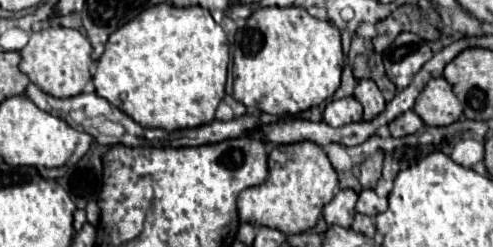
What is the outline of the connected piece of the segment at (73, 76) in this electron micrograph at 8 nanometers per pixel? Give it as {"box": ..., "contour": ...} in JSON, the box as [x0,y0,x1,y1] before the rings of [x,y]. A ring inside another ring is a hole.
{"box":[19,25,91,97],"contour":[[[61,25],[45,27],[41,31],[31,33],[29,43],[21,49],[19,69],[49,95],[55,97],[73,97],[79,95],[85,83],[91,77],[91,43],[77,29],[67,29]]]}

